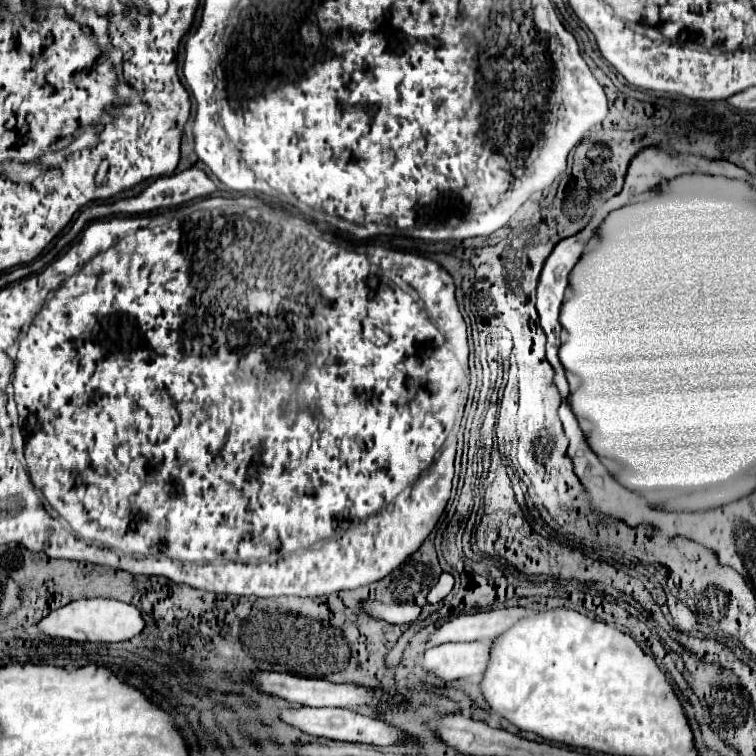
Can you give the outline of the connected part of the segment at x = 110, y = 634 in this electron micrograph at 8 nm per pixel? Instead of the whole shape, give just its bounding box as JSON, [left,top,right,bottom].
[37,598,143,642]

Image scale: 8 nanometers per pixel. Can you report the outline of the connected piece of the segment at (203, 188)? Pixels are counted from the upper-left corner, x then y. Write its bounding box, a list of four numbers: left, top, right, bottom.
[103,168,217,216]

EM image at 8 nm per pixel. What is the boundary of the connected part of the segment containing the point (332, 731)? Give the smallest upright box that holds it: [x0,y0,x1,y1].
[279,706,401,746]

